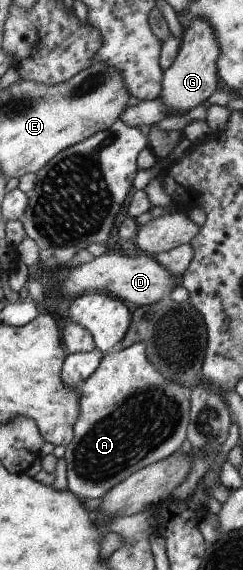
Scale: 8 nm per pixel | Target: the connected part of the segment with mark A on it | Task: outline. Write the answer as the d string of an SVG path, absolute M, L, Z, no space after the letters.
M137 342L129 347L117 347L110 352L107 352L99 367L87 378L87 381L83 383L78 389L82 395L80 399L80 416L74 425L74 438L69 445L66 445L66 452L64 457L67 462L67 485L75 495L78 495L80 499L99 499L102 498L107 492L111 491L116 485L124 482L127 478L130 478L134 473L139 470L145 469L151 464L157 463L157 461L165 459L167 456L179 451L181 443L187 438L187 426L190 422L190 395L193 391L193 386L186 386L180 384L175 380L169 379L167 375L163 375L153 363L149 361L146 352L146 343Z

